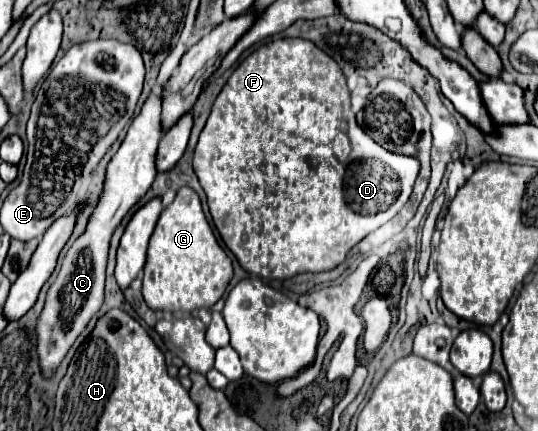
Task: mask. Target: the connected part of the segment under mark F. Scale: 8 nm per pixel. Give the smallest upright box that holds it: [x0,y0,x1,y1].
[193,39,419,279]

